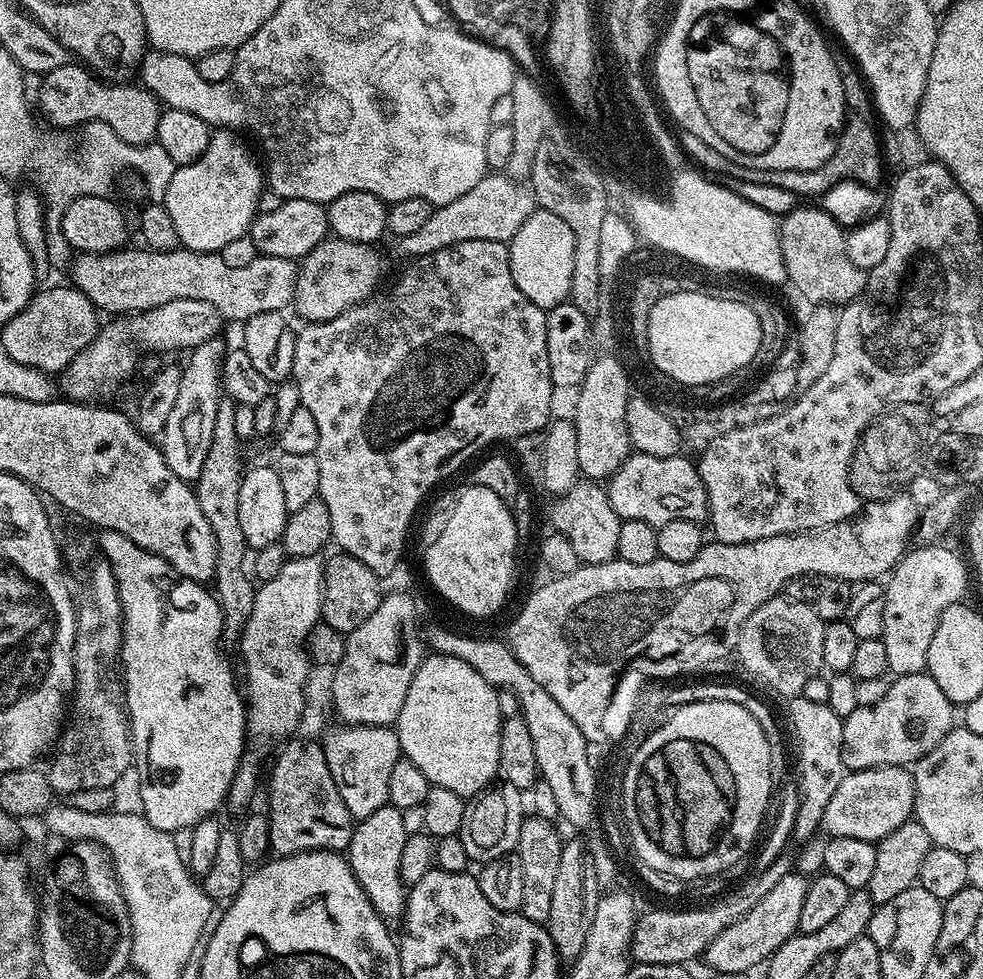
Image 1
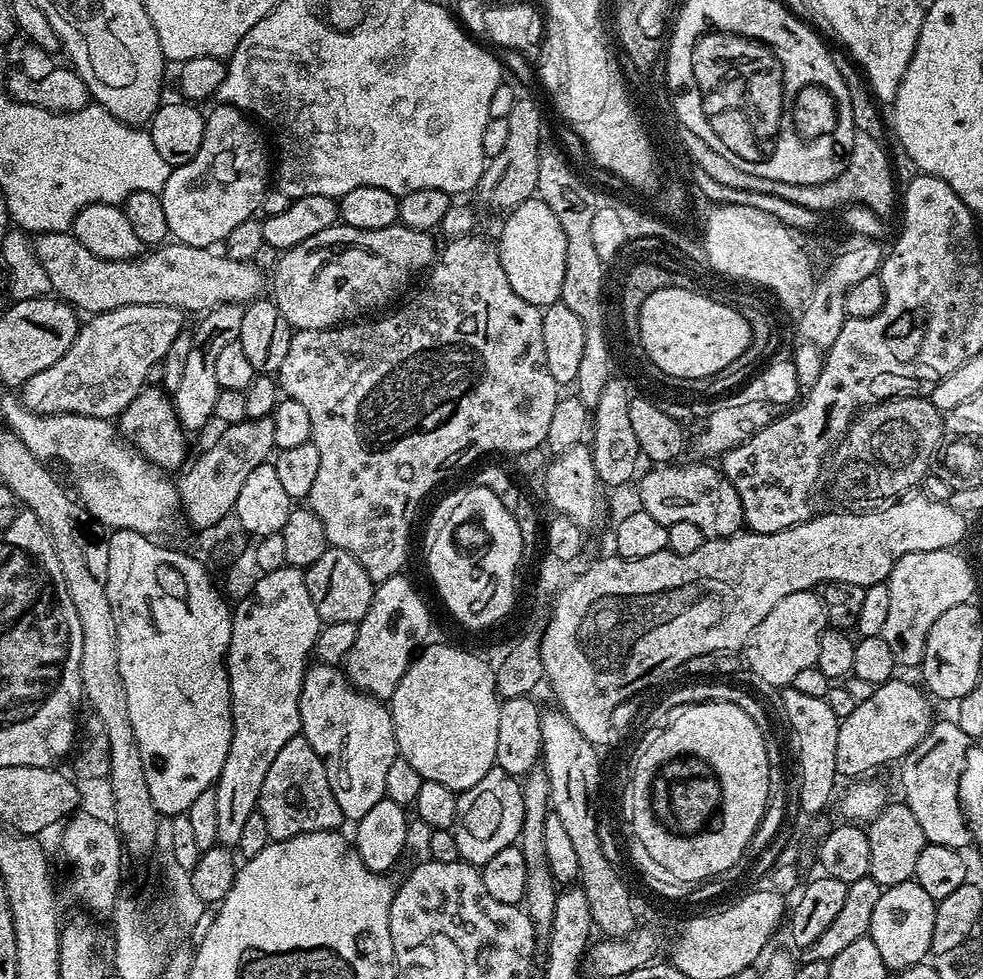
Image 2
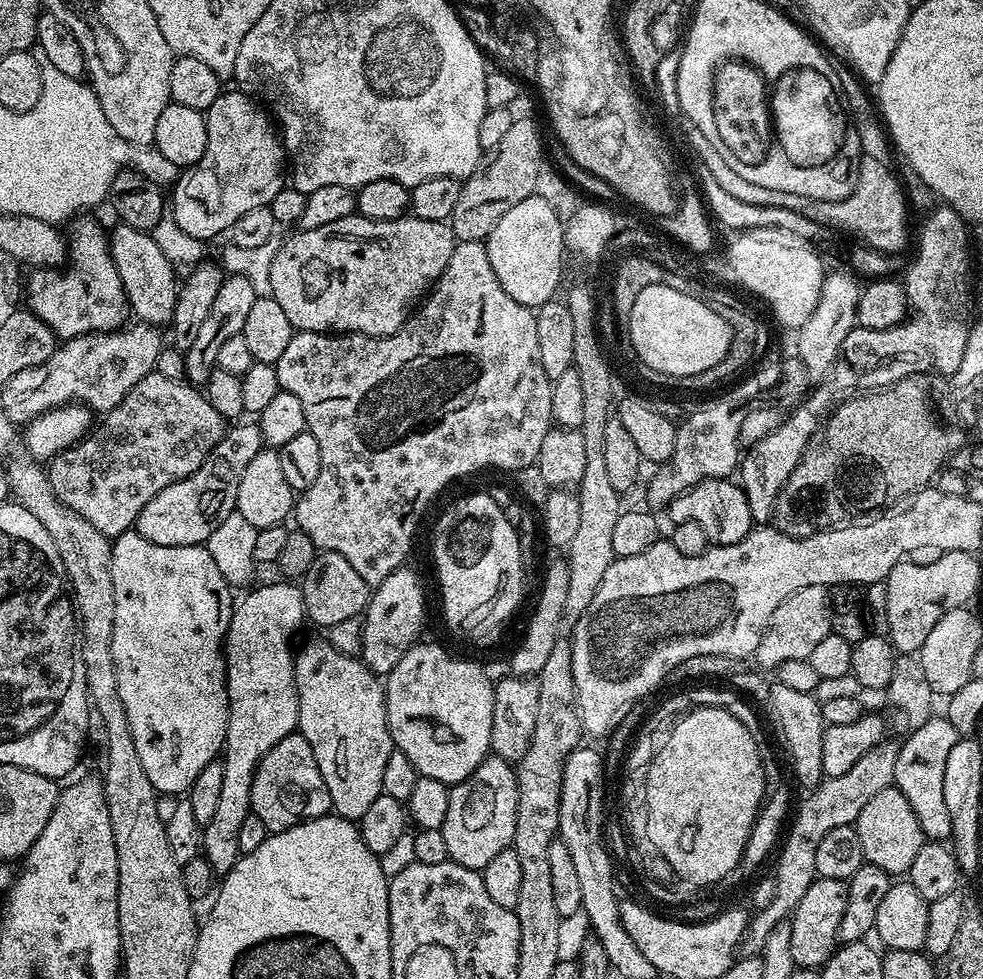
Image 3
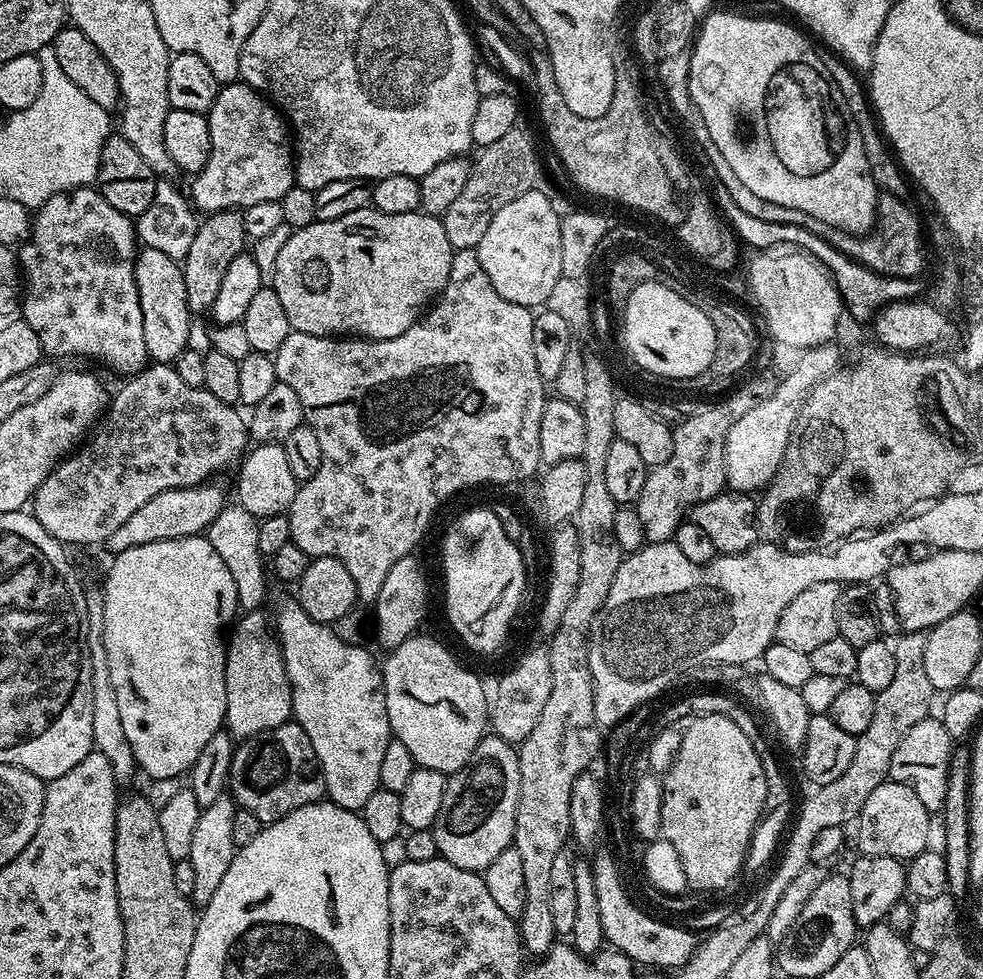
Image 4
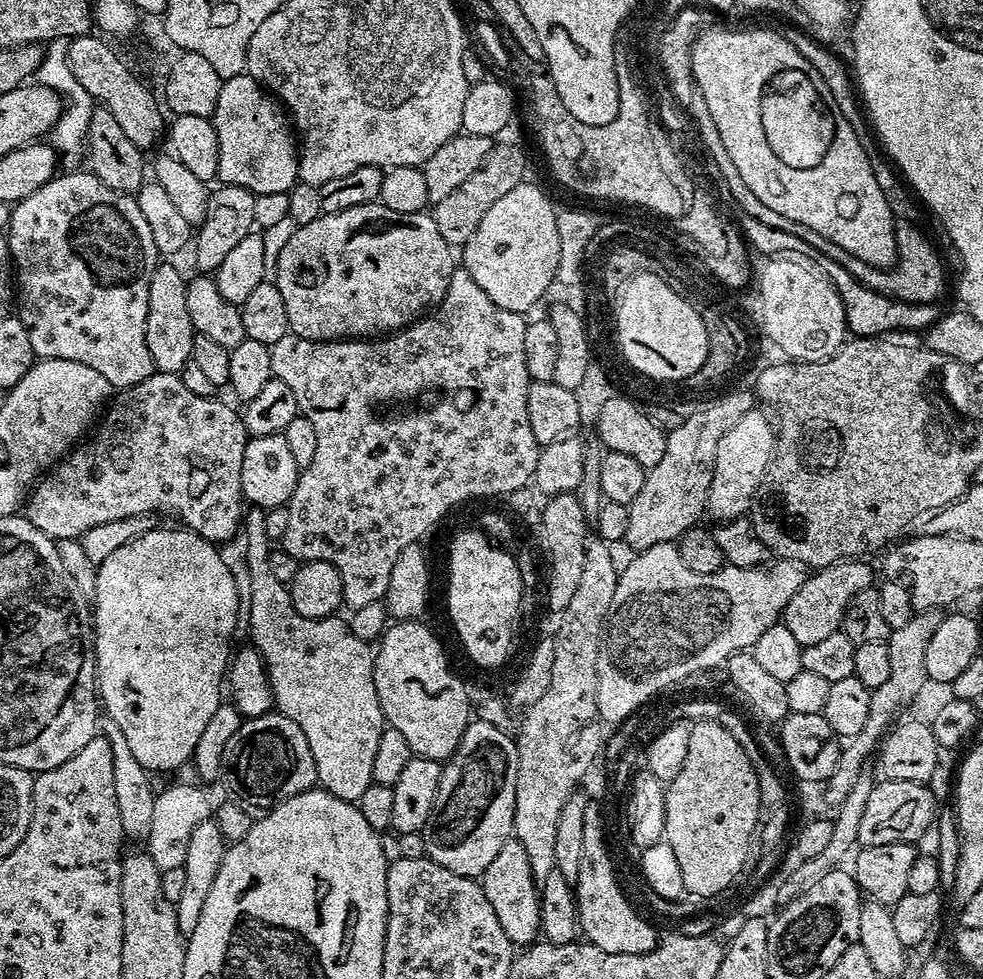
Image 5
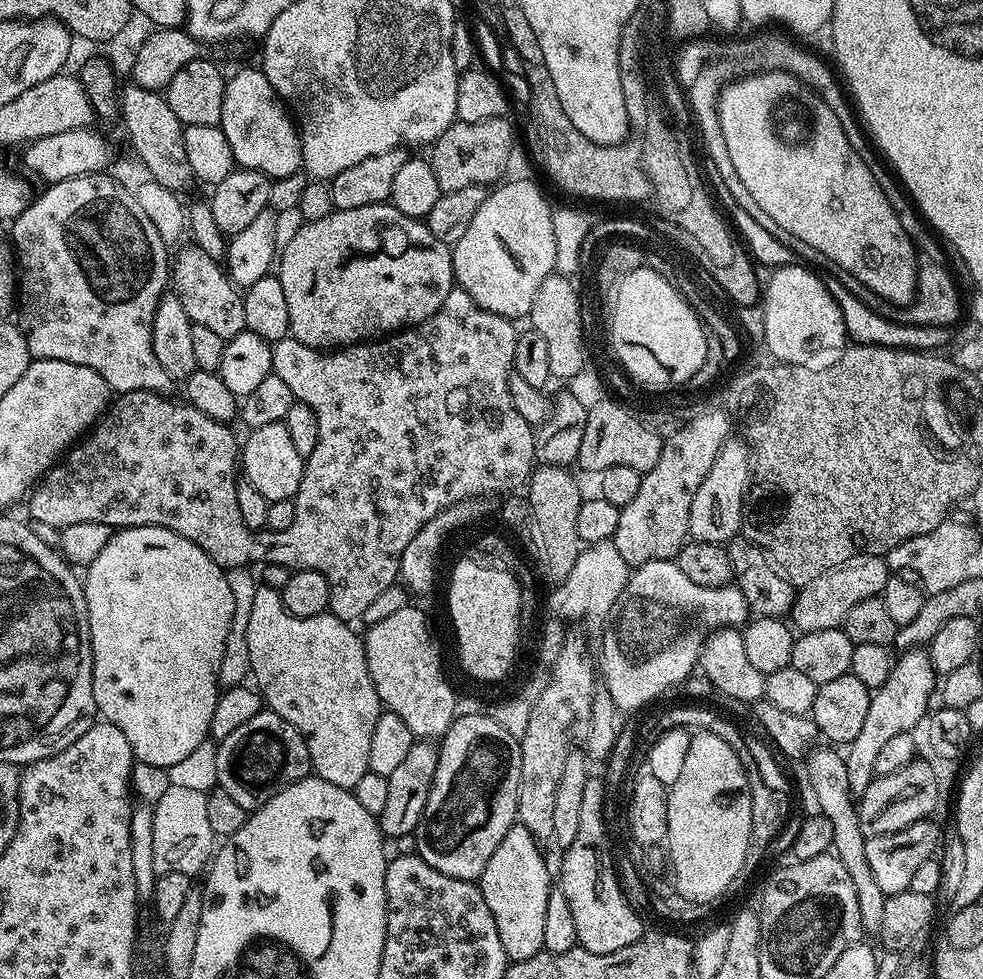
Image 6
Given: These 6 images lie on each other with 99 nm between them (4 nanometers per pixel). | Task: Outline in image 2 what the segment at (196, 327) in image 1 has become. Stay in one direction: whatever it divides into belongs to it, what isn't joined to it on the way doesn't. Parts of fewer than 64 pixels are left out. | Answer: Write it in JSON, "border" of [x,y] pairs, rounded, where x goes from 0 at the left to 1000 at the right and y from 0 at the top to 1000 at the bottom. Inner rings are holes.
{"border":[[[154,311],[153,313],[124,313],[120,317],[100,319],[91,322],[81,332],[81,340],[75,345],[71,358],[55,370],[55,374],[47,374],[47,378],[35,382],[19,397],[19,408],[32,421],[38,421],[44,425],[51,423],[83,423],[92,427],[104,427],[114,429],[121,427],[136,411],[136,407],[152,391],[151,383],[156,383],[157,377],[166,369],[169,358],[173,358],[173,349],[181,345],[188,338],[188,320],[177,313],[165,313]]]}

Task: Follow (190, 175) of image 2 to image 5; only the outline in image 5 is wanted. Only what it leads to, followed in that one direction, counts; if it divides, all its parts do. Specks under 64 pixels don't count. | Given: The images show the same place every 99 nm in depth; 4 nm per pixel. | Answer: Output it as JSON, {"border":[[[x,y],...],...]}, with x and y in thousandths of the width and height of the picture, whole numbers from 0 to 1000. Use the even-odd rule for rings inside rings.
{"border":[[[254,77],[239,78],[228,83],[226,92],[222,92],[222,108],[214,121],[222,137],[222,174],[224,188],[246,190],[250,194],[267,198],[287,198],[296,196],[305,182],[305,161],[303,143],[298,128],[291,117],[291,111],[268,86]]]}

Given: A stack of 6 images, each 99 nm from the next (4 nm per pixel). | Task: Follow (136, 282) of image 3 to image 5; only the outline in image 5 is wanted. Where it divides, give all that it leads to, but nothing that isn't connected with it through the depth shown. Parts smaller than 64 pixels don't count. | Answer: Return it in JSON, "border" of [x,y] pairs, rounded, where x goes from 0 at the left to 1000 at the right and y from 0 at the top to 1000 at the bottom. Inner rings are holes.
{"border":[[[160,269],[157,280],[153,284],[153,308],[149,321],[149,353],[153,358],[153,366],[159,371],[159,379],[182,382],[194,369],[197,336],[193,329],[193,317],[189,317],[189,296],[191,295],[189,282],[186,282],[175,270],[178,269]]]}

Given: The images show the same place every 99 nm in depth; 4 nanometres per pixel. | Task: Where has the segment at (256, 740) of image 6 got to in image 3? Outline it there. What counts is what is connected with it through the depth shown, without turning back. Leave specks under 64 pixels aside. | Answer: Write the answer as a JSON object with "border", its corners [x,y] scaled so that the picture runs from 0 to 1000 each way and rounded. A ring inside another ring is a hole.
{"border":[[[304,747],[287,754],[287,758],[275,762],[275,766],[271,766],[271,770],[264,773],[256,792],[254,819],[256,820],[255,832],[267,836],[267,841],[273,846],[274,851],[303,844],[309,838],[321,840],[338,829],[336,807],[332,807],[332,799],[328,799],[328,787],[323,787],[323,778],[319,778],[319,766],[315,766],[315,758],[311,758],[311,754],[306,752]]]}

